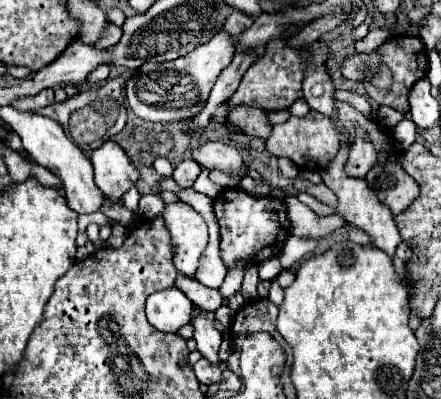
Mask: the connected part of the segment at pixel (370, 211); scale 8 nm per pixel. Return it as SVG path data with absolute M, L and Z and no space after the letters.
M340 133L340 151L338 151L338 155L332 159L332 163L328 163L328 167L320 173L320 175L322 175L322 181L324 181L324 185L328 185L328 187L336 193L336 197L338 197L338 215L342 215L342 217L348 221L348 225L354 225L354 227L364 229L364 231L374 239L374 245L380 247L382 251L386 251L386 253L392 257L394 251L396 251L396 247L398 247L398 243L402 241L400 231L398 231L396 221L394 221L394 215L392 215L392 211L390 211L386 205L382 205L382 203L378 201L378 197L374 195L374 191L368 187L366 179L354 179L354 177L350 177L350 175L344 173L344 165L346 165L346 161L348 161L348 153L350 153L348 137Z

